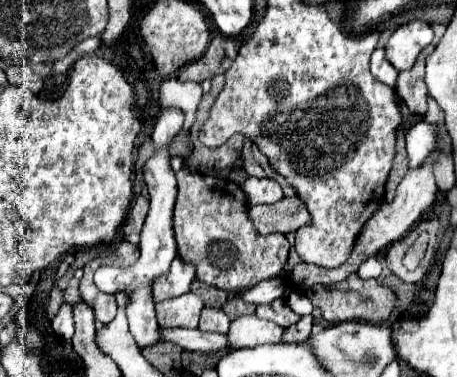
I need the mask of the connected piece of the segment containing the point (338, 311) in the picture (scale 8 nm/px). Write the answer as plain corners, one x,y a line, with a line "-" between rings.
352,273
348,279
344,279
340,283
316,285
314,289
316,289
316,293
306,293
306,295
312,301
312,305
322,311
322,317
330,323
342,323
342,321
350,321
350,319
364,319
364,321
370,321
370,323
384,323
384,321
388,321
390,311
392,311
394,301
396,301
394,293
388,287
378,285
378,281
374,281
374,279
362,281
358,277
358,273

